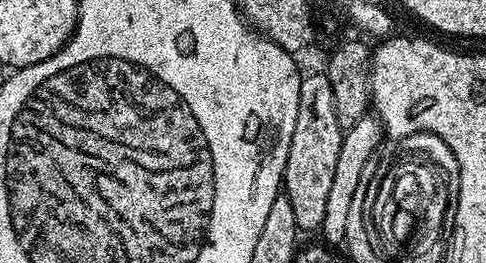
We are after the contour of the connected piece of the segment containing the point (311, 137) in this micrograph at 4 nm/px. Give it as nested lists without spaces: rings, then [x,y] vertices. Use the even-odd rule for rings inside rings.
[[[304,74],[301,97],[297,101],[297,125],[293,125],[293,141],[289,141],[289,157],[285,161],[281,188],[282,194],[289,197],[289,206],[293,209],[293,218],[300,232],[318,232],[323,226],[325,204],[329,198],[344,130],[337,121],[337,109],[333,109],[333,89],[327,74]]]

